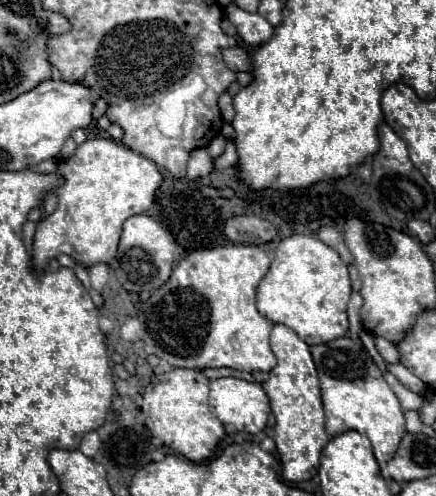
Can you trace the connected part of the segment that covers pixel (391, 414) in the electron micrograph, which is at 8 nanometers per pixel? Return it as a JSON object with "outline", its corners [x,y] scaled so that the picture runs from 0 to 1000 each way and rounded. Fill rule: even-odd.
{"outline":[[[782,679],[741,696],[718,696],[713,716],[727,736],[727,752],[736,768],[750,873],[759,881],[805,865],[837,873],[856,897],[860,925],[874,938],[888,933],[906,917],[924,877],[933,873],[929,841],[915,804],[874,760],[874,748],[856,732],[851,716],[837,708],[833,692],[800,679]]]}

